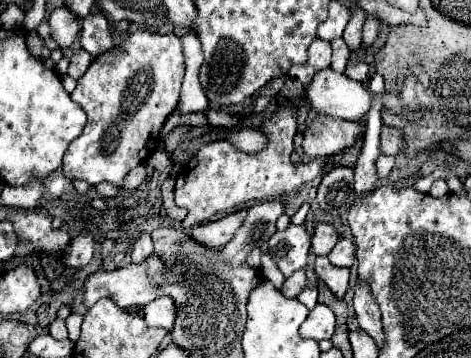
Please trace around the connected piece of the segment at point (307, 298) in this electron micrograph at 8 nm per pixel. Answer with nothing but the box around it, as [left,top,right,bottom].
[297,286,317,310]

